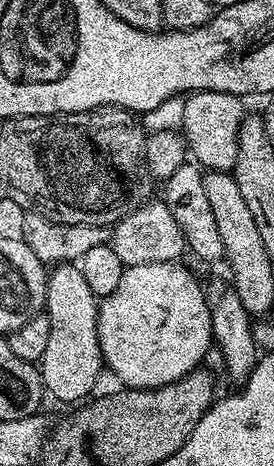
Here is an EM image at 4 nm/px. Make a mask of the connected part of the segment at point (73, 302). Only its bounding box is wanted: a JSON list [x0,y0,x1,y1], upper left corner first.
[38,263,104,404]

